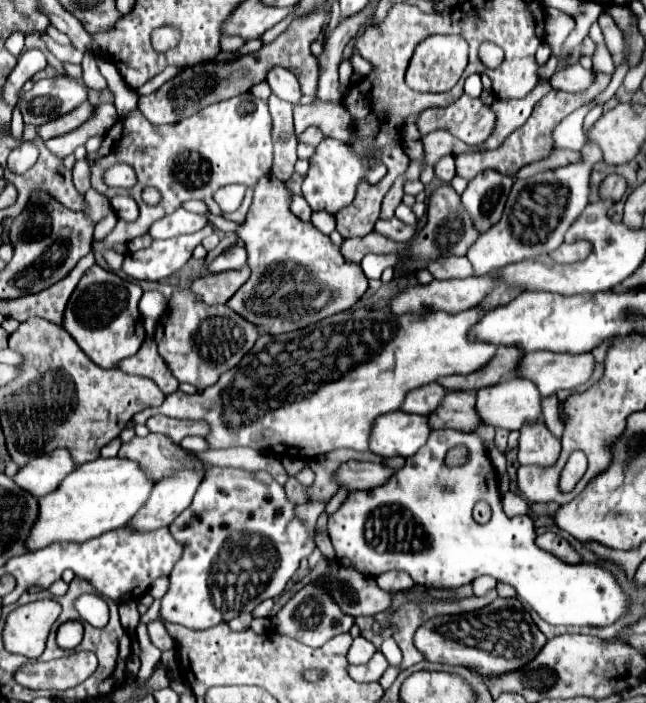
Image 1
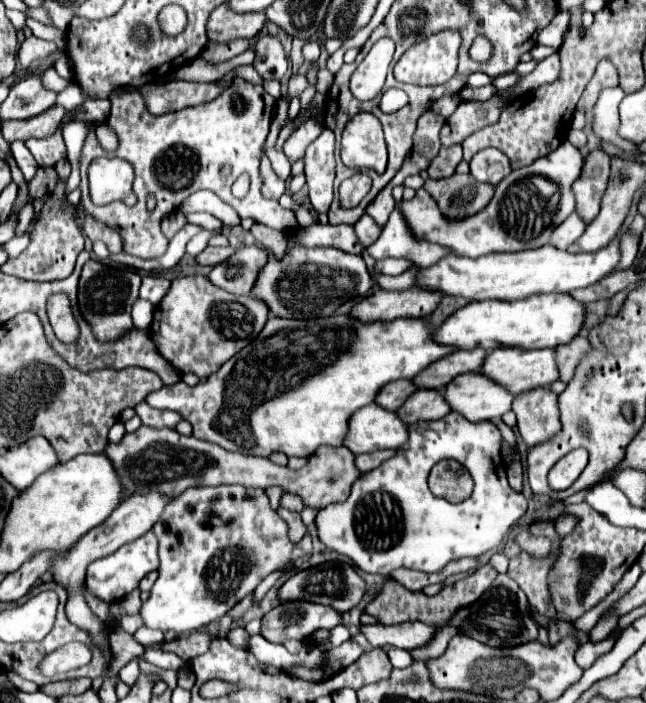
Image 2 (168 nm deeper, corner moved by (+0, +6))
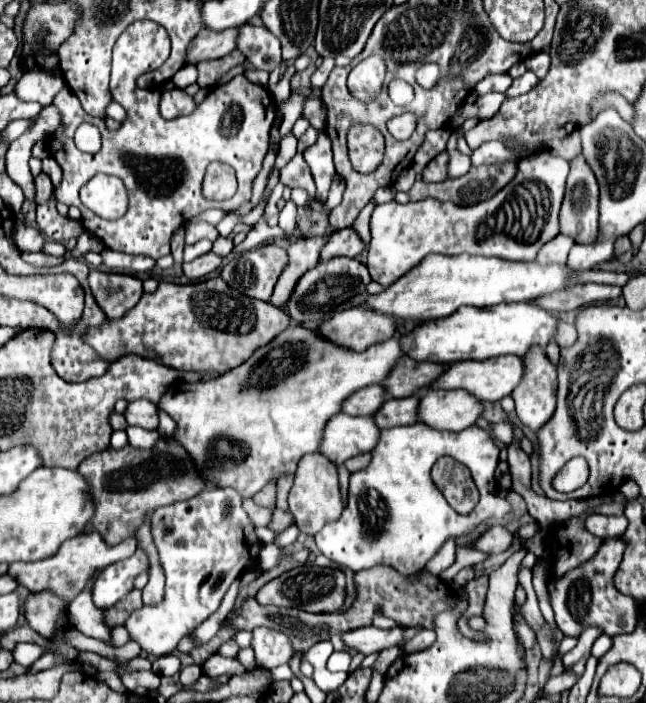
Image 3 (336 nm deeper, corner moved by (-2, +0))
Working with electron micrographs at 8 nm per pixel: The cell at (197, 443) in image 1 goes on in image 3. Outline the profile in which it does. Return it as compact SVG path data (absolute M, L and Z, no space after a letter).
M159 412L159 430L157 432L159 432L159 436L165 436L165 438L171 438L175 434L175 422L163 412Z

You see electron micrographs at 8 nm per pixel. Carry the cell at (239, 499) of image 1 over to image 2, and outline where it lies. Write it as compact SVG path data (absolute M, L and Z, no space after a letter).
M239 484L189 488L165 506L161 520L151 530L159 540L159 578L139 614L147 628L161 630L163 634L175 632L179 636L219 620L241 598L253 592L269 572L291 560L293 544L287 538L287 524L271 510L269 498L261 488L245 488Z

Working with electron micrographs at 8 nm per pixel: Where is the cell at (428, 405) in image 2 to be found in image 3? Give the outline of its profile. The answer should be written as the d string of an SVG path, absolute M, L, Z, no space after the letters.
M419 396L411 398L389 398L383 404L383 410L375 414L375 422L379 422L379 428L393 428L393 426L411 426L417 422L417 410L419 410Z

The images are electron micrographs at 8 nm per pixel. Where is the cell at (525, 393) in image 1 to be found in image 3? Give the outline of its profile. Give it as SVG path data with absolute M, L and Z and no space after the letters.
M427 390L419 404L419 422L459 432L473 426L483 412L483 402L467 390Z

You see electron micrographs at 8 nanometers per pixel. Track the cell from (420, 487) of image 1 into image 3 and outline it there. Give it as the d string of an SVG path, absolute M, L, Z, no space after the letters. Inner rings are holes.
M417 422L415 426L383 430L383 438L379 438L379 446L373 450L371 464L351 474L349 504L341 518L325 524L315 534L315 542L327 558L353 572L383 564L403 576L413 576L425 568L447 540L471 536L479 522L505 522L511 516L513 506L497 492L497 462L497 440L477 426L449 432ZM443 456L465 464L479 488L481 500L467 516L457 514L431 482L429 472Z

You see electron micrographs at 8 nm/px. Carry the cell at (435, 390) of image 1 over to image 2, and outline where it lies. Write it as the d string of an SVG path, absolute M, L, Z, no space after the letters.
M395 380L393 384L385 384L385 388L381 388L381 392L377 392L377 400L373 400L373 402L381 408L397 410L405 402L405 398L415 390L417 388L411 380Z

